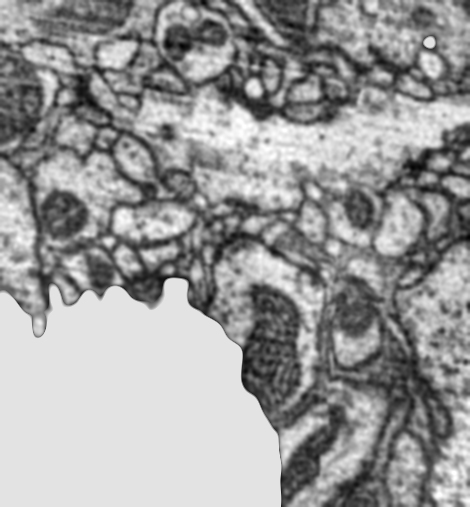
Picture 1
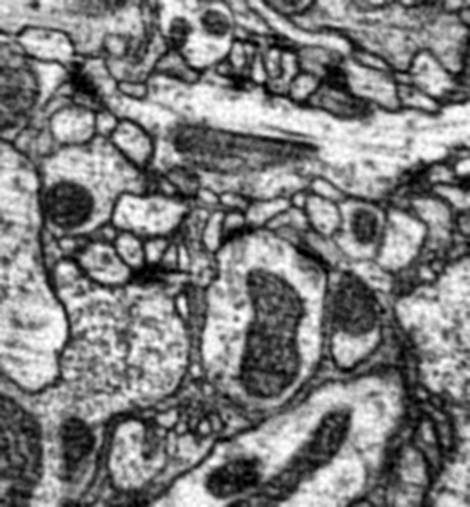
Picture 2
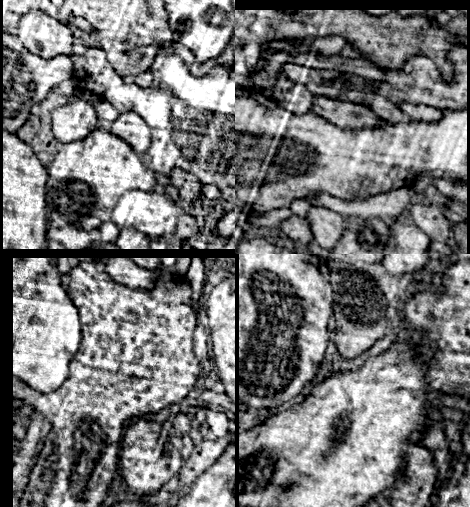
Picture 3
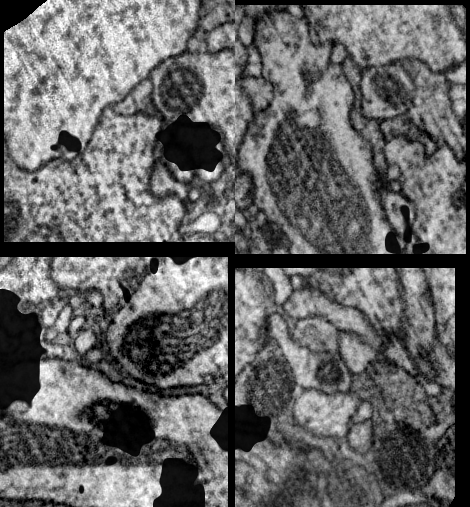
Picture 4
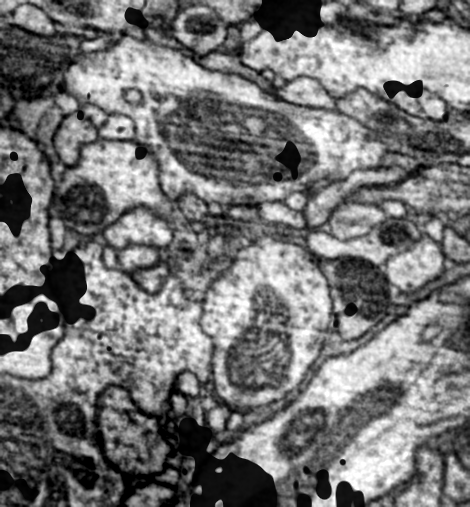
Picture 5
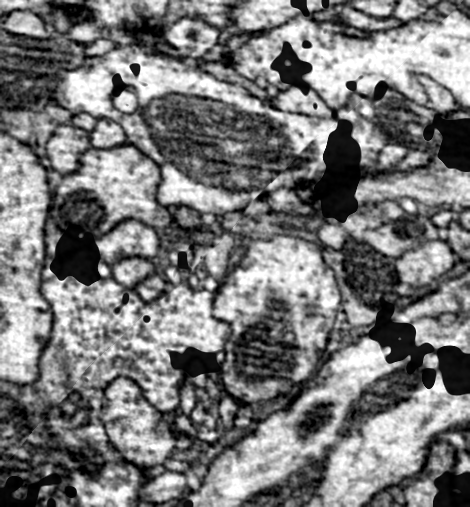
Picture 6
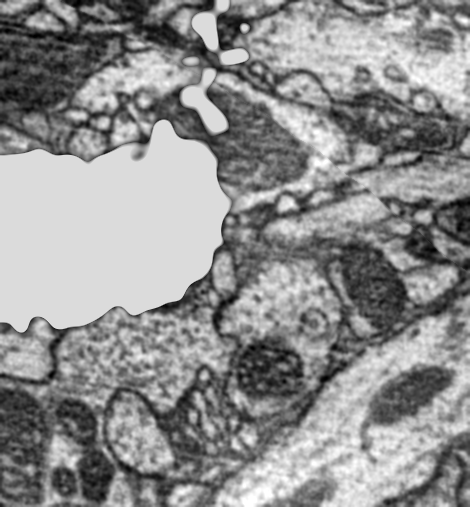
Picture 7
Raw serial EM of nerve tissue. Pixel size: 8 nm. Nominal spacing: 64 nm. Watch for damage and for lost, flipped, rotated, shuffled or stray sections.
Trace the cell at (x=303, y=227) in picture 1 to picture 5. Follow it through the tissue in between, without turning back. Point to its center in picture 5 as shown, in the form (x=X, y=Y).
(x=348, y=222)

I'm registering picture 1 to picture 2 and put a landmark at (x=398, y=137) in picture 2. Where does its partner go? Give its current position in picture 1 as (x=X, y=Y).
(x=400, y=126)

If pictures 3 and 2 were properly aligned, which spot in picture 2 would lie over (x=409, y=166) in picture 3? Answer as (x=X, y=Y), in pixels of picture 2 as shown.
(x=413, y=157)

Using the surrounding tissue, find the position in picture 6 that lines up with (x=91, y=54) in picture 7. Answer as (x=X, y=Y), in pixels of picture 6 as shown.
(x=71, y=53)

